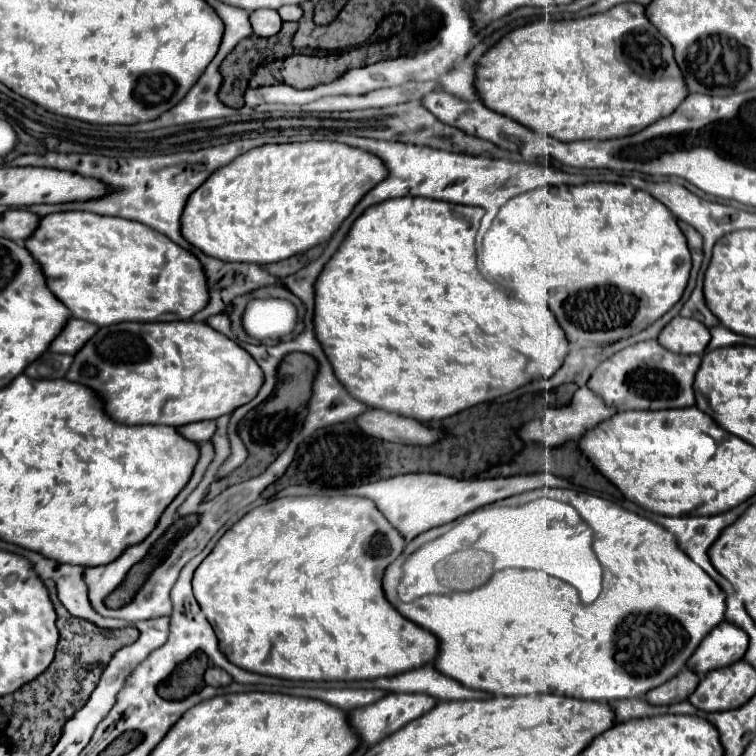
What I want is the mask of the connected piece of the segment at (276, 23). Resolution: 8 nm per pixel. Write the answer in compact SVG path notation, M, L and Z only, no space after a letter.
M254 10L250 14L250 24L256 36L274 36L278 34L280 26L282 26L282 18L278 16L276 10Z

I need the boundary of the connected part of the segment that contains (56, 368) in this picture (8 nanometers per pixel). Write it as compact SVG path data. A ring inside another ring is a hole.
M44 352L38 360L34 360L24 372L32 378L64 378L72 364L74 356L68 354L54 354L54 352Z

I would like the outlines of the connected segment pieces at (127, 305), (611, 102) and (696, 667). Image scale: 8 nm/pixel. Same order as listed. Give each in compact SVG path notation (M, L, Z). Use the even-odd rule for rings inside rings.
M70 210L54 212L40 218L36 232L24 240L32 258L42 264L48 288L72 312L74 318L94 322L96 326L118 322L170 322L190 320L206 306L206 276L202 264L184 248L166 240L166 236L146 224L116 216L100 216L94 212Z
M624 2L624 4L616 4L606 12L598 12L586 18L576 18L576 20L535 20L526 26L514 28L510 34L506 34L504 38L500 38L484 56L480 56L478 66L474 68L474 88L478 92L478 98L482 100L482 104L502 116L508 116L512 120L516 120L518 124L536 130L540 134L552 136L560 142L574 142L574 140L608 140L608 138L618 138L618 136L628 136L634 134L636 130L640 132L642 128L646 128L648 124L656 122L658 118L668 116L670 112L674 112L674 108L678 108L678 104L686 98L686 82L684 76L680 72L680 68L674 64L674 54L672 54L672 44L648 22L646 14L644 14L644 6L642 4L634 4L634 2Z
M730 622L718 624L696 648L694 656L686 662L686 668L704 676L710 670L730 666L732 662L742 660L748 648L748 636L744 630Z

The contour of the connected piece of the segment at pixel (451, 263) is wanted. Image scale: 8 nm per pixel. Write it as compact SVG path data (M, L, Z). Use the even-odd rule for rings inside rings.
M394 198L388 202L380 202L376 206L366 208L362 212L352 228L348 230L346 238L342 240L336 254L330 258L330 262L324 266L320 276L314 282L314 294L316 294L316 310L314 310L314 332L316 340L320 342L328 362L332 364L334 376L342 382L342 386L360 400L362 404L370 408L382 408L386 412L402 414L406 418L414 418L418 422L428 420L442 420L448 416L454 416L466 408L472 408L480 402L494 400L502 394L508 394L526 382L534 378L550 378L558 366L562 364L568 344L562 336L562 328L558 328L558 322L554 320L554 314L550 308L540 306L538 314L522 304L516 298L506 296L500 288L484 280L476 268L476 252L474 252L474 238L478 230L478 222L482 218L484 210L478 206L460 206L452 202L438 202L432 198Z

